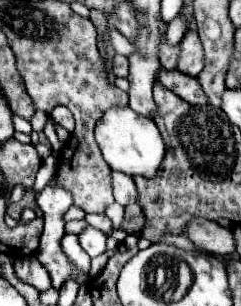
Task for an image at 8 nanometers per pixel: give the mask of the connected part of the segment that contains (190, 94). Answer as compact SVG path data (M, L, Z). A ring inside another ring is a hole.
M160 69L158 71L158 79L170 91L174 91L178 97L182 97L184 101L188 101L190 105L206 105L208 103L208 97L206 97L206 93L200 87L200 83L198 83L196 77L190 77L186 73L176 71L176 69L172 69L172 71Z

